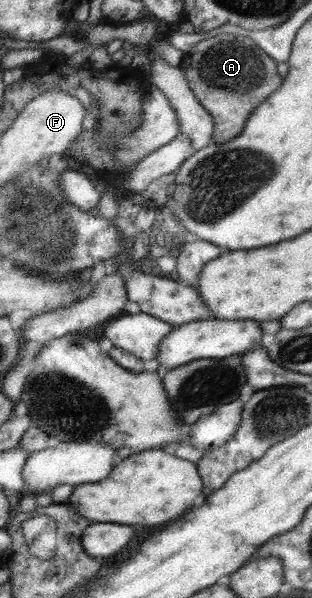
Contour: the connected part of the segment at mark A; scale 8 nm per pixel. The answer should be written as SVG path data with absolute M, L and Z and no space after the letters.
M221 33L203 39L183 52L179 65L197 102L212 116L211 141L216 145L235 138L256 104L281 84L276 62L245 35Z

